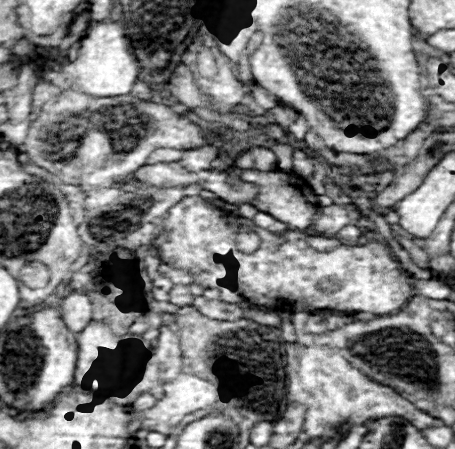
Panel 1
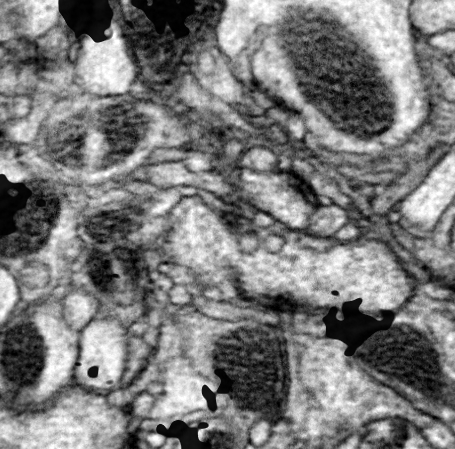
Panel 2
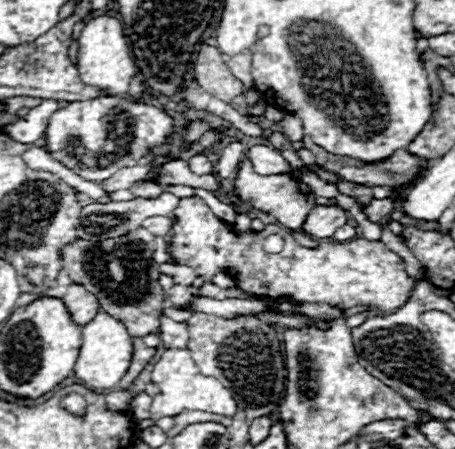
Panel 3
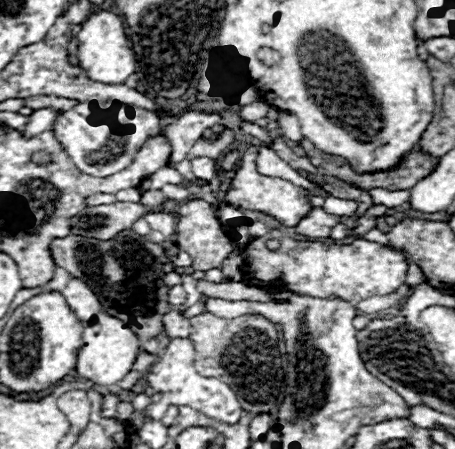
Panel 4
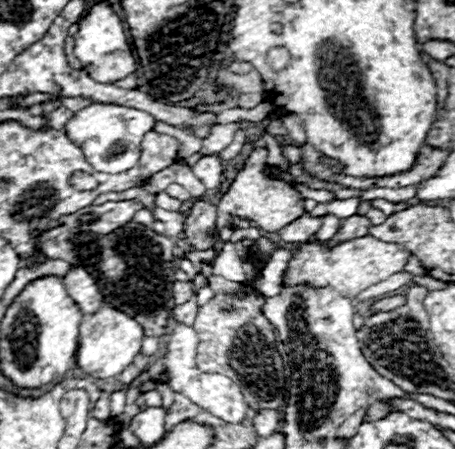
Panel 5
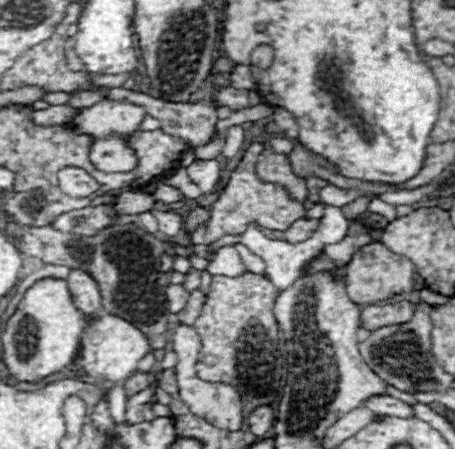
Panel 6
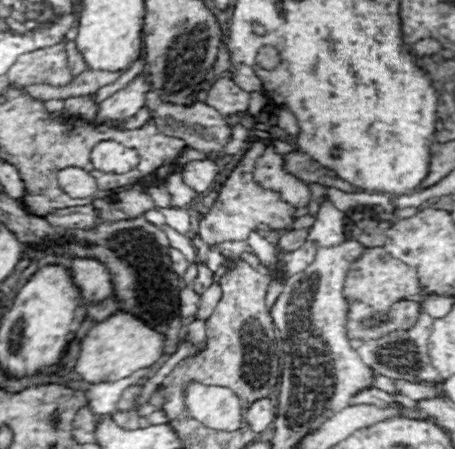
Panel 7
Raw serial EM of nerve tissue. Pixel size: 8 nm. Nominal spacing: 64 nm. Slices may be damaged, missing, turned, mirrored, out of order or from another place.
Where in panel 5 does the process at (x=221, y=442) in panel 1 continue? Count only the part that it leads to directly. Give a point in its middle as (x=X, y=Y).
(x=188, y=440)

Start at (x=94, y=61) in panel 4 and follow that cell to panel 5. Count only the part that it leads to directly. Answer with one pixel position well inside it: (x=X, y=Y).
(x=102, y=47)

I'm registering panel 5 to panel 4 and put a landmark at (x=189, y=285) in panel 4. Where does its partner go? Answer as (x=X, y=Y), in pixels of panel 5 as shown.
(x=192, y=282)

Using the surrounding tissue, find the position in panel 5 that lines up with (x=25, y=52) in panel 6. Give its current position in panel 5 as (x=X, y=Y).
(x=23, y=51)

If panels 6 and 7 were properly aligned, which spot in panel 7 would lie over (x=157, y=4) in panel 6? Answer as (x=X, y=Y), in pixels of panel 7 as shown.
(x=162, y=2)

